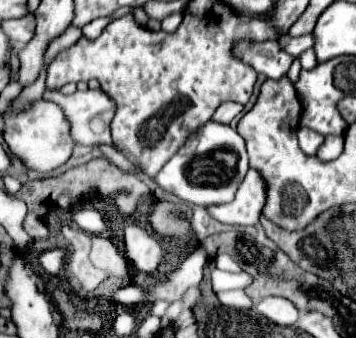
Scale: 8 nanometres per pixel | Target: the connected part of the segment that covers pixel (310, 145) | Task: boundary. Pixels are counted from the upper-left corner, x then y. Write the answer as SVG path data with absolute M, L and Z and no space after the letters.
M302 126L298 130L298 142L300 142L300 148L302 148L304 154L314 156L318 152L318 148L324 144L324 136L310 130L310 128L306 128L306 126Z

